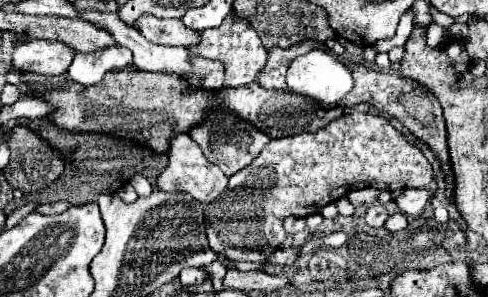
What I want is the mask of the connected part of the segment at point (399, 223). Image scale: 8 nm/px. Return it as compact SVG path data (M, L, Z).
M402 212L392 214L392 216L386 220L386 224L384 224L384 228L386 228L388 232L398 232L398 230L404 230L406 226L408 226L408 220L406 220L406 216L404 216Z

